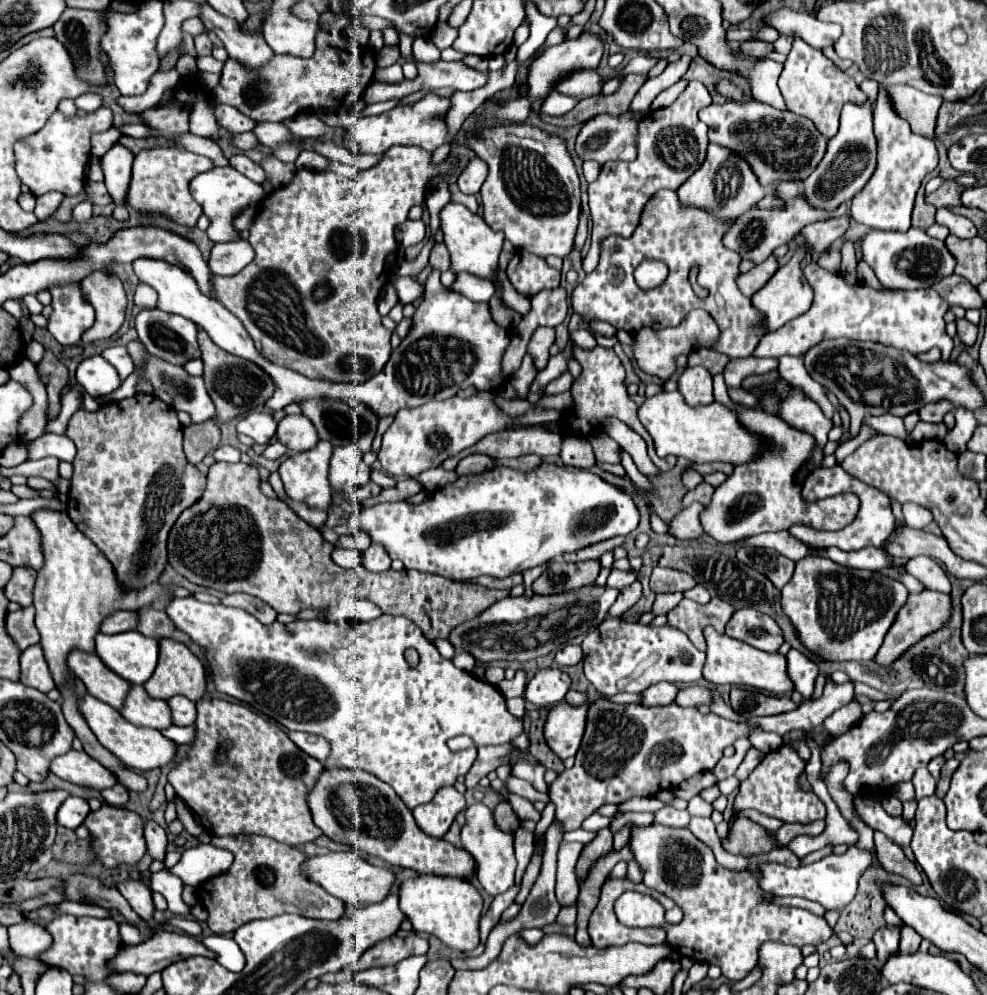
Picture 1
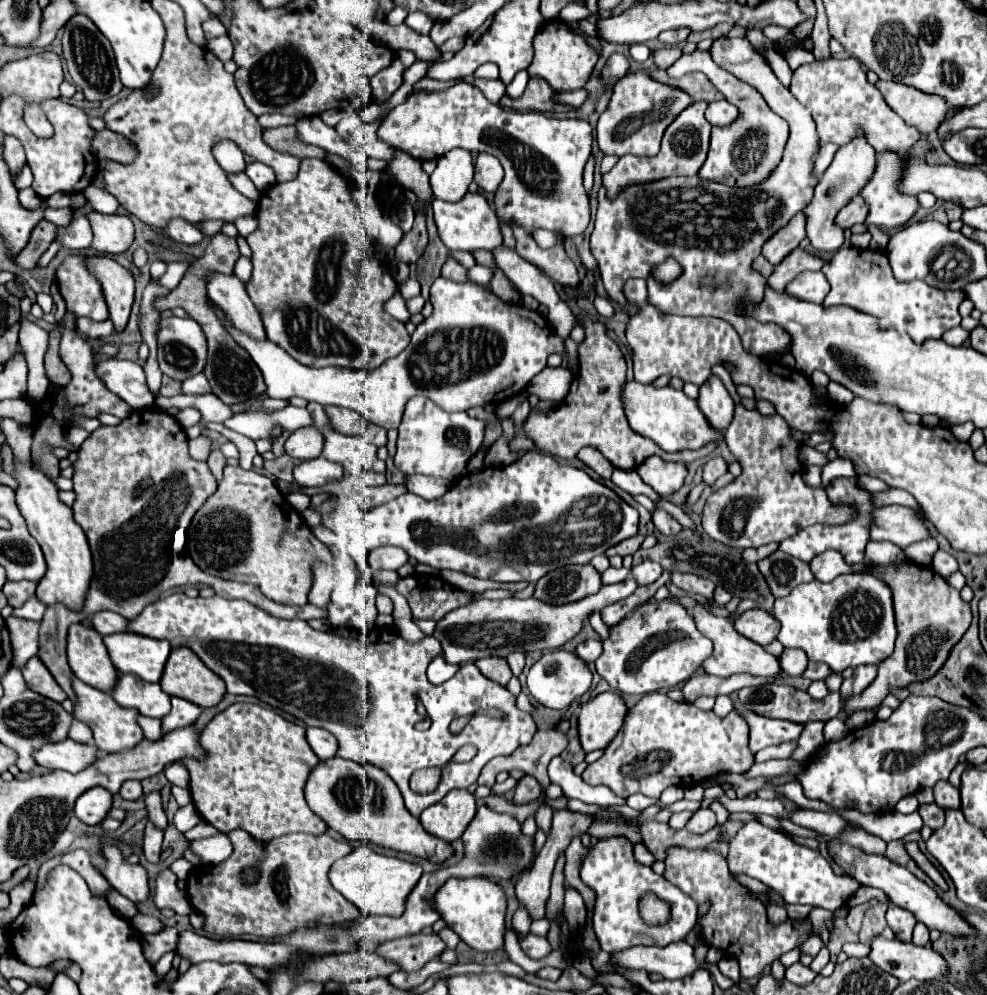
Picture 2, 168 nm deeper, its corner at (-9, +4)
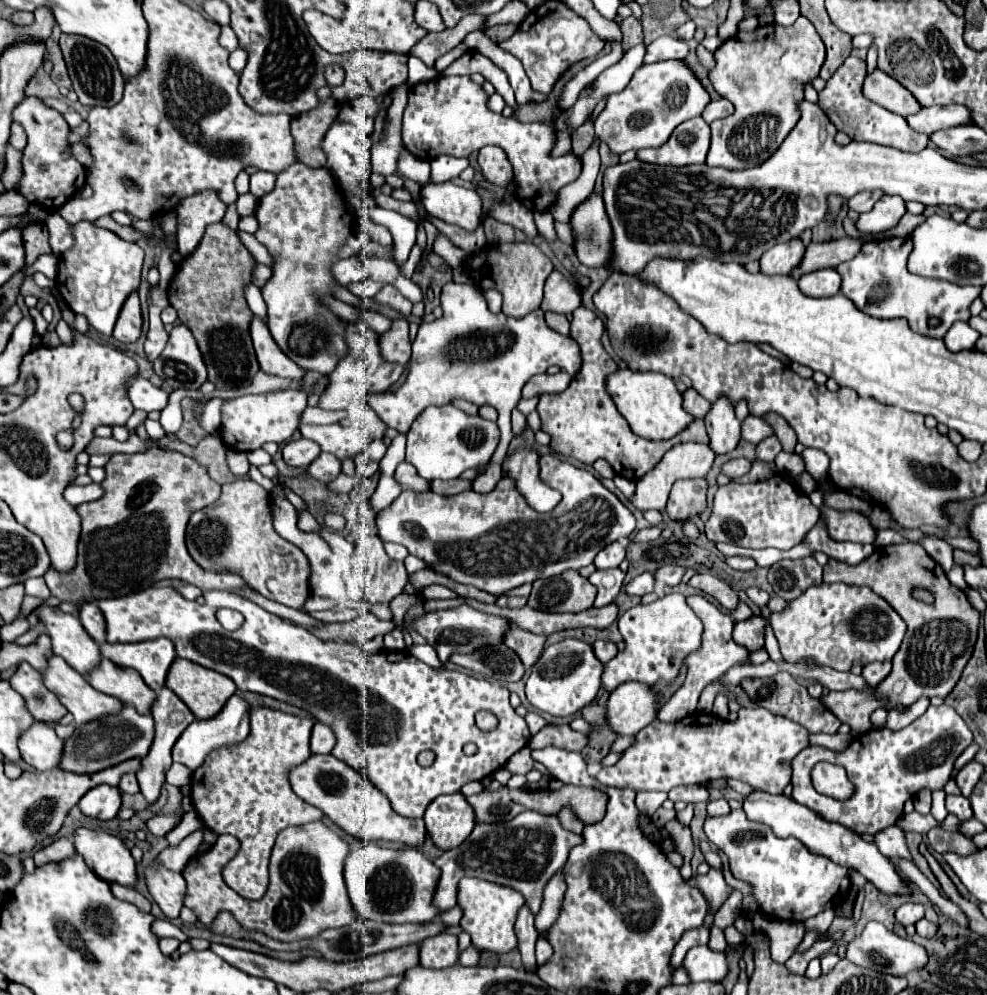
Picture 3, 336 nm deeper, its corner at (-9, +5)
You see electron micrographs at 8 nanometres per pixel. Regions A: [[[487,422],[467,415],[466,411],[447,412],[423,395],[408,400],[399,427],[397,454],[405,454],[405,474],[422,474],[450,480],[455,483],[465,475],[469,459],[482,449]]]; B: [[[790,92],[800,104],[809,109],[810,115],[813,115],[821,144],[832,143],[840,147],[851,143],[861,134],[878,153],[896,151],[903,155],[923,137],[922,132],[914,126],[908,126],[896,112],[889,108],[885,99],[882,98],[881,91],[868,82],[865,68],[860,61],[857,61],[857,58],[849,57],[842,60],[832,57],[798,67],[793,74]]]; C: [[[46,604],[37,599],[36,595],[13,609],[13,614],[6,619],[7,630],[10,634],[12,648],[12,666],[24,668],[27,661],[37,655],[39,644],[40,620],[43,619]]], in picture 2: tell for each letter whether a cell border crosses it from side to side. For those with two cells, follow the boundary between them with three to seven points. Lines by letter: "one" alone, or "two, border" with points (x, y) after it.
A: one
B: one
C: two, border (12, 615), (26, 619), (39, 622)

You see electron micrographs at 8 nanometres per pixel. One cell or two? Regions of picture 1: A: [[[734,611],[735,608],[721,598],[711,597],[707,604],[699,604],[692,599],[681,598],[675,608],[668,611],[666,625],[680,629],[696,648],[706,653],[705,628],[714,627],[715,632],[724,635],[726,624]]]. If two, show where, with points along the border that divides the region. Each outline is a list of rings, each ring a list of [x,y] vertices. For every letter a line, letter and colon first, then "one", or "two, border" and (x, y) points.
A: one

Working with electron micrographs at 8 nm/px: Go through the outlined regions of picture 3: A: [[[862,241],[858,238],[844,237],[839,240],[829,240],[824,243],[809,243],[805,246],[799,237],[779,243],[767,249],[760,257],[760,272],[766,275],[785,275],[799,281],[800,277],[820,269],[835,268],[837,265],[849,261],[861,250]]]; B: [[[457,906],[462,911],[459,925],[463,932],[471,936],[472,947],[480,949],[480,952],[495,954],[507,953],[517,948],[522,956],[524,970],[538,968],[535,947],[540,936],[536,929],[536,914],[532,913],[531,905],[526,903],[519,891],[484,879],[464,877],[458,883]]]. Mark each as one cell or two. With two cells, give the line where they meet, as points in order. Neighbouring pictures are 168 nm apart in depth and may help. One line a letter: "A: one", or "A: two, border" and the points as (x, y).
A: two, border (806, 246), (800, 260), (790, 271), (790, 275)
B: two, border (525, 903), (518, 909), (513, 925), (517, 940), (516, 947)

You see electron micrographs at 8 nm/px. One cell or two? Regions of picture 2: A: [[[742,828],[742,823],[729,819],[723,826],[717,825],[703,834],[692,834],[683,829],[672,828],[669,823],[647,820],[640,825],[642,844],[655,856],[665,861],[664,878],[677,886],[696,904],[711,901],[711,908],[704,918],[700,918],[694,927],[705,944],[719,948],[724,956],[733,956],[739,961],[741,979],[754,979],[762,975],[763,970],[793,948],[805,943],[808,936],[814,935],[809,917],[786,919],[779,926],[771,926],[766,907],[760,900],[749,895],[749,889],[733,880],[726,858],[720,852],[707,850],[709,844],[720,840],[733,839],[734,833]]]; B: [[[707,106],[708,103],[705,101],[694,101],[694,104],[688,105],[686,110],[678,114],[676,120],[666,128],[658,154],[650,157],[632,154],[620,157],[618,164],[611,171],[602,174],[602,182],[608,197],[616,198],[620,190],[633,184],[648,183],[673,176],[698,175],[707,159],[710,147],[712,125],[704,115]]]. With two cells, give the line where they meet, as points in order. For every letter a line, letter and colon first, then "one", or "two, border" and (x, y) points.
A: two, border (704, 849), (671, 846), (665, 852), (664, 860)
B: one

